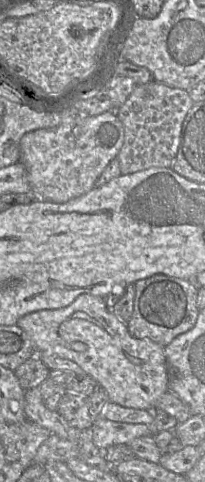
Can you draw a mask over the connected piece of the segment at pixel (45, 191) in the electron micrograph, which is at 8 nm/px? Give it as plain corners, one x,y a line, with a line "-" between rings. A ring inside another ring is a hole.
115,110
95,116
79,113
55,128
27,132
20,141
19,162
27,170
32,194
43,201
65,203
89,192
109,162
118,156
124,136
-
75,126
80,127
79,136
72,132

